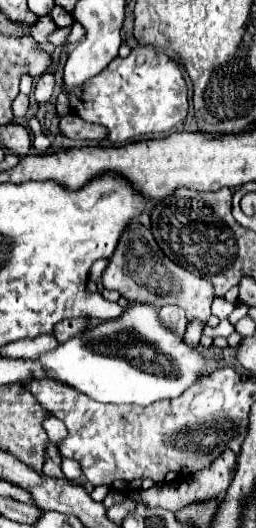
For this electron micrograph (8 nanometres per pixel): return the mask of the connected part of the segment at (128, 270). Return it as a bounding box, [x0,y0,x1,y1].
[102,220,214,322]

